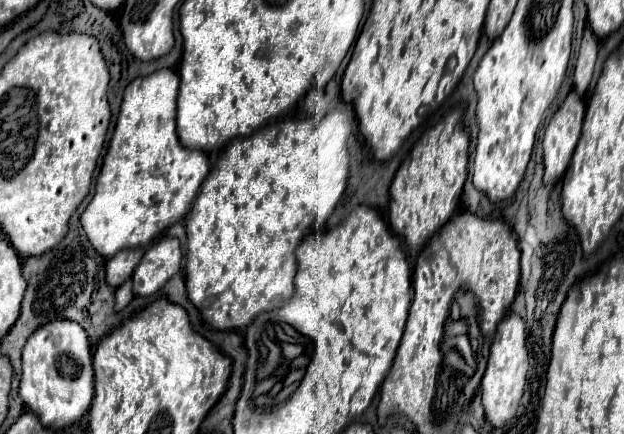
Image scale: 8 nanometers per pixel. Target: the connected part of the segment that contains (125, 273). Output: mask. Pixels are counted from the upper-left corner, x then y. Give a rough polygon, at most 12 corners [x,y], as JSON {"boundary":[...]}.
{"boundary":[[123,250],[107,262],[107,282],[119,288],[133,274],[143,250]]}

